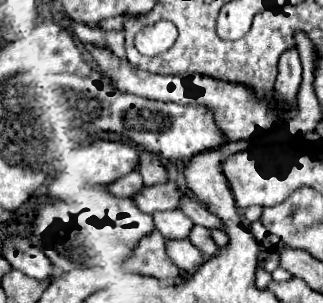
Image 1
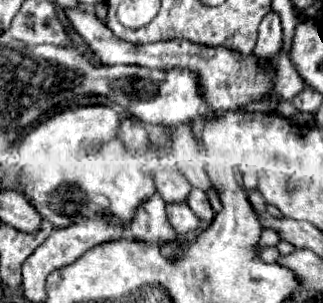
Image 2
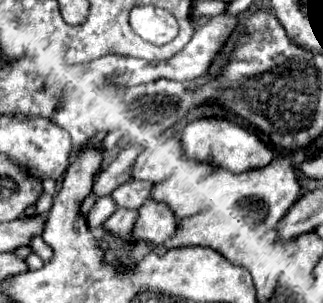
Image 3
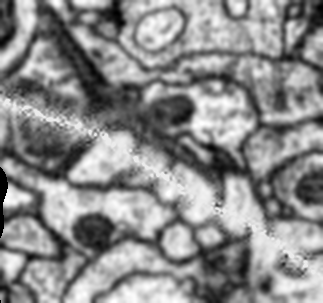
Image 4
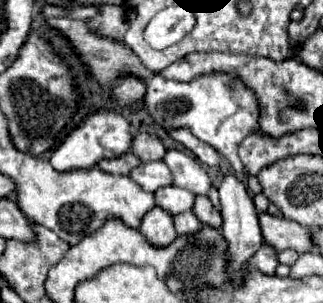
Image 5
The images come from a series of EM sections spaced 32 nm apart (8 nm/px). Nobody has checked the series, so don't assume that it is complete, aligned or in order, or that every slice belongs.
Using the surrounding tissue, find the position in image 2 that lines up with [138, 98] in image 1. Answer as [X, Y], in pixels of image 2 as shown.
[123, 67]

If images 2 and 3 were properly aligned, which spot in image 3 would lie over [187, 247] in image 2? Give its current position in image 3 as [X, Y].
[110, 252]

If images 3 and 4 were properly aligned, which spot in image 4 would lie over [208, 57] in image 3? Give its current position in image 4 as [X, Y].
[107, 67]

